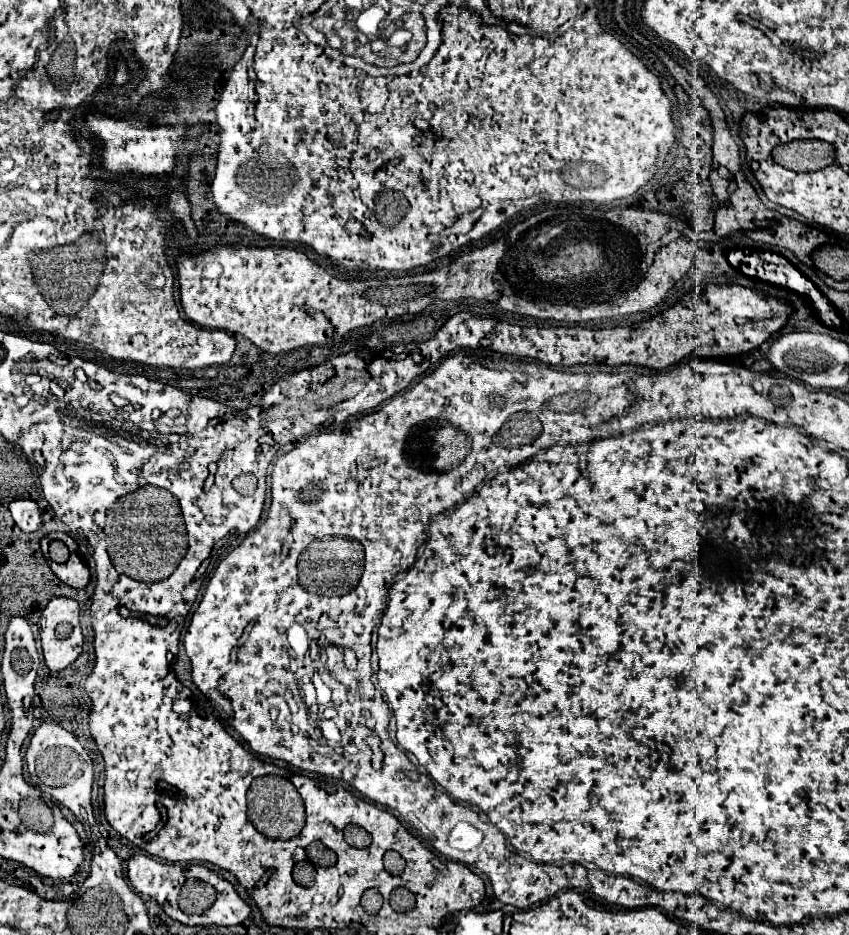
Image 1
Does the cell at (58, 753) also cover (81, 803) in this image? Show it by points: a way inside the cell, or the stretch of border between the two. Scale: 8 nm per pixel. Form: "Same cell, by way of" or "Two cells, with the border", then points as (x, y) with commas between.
Same cell, by way of (73, 783)

